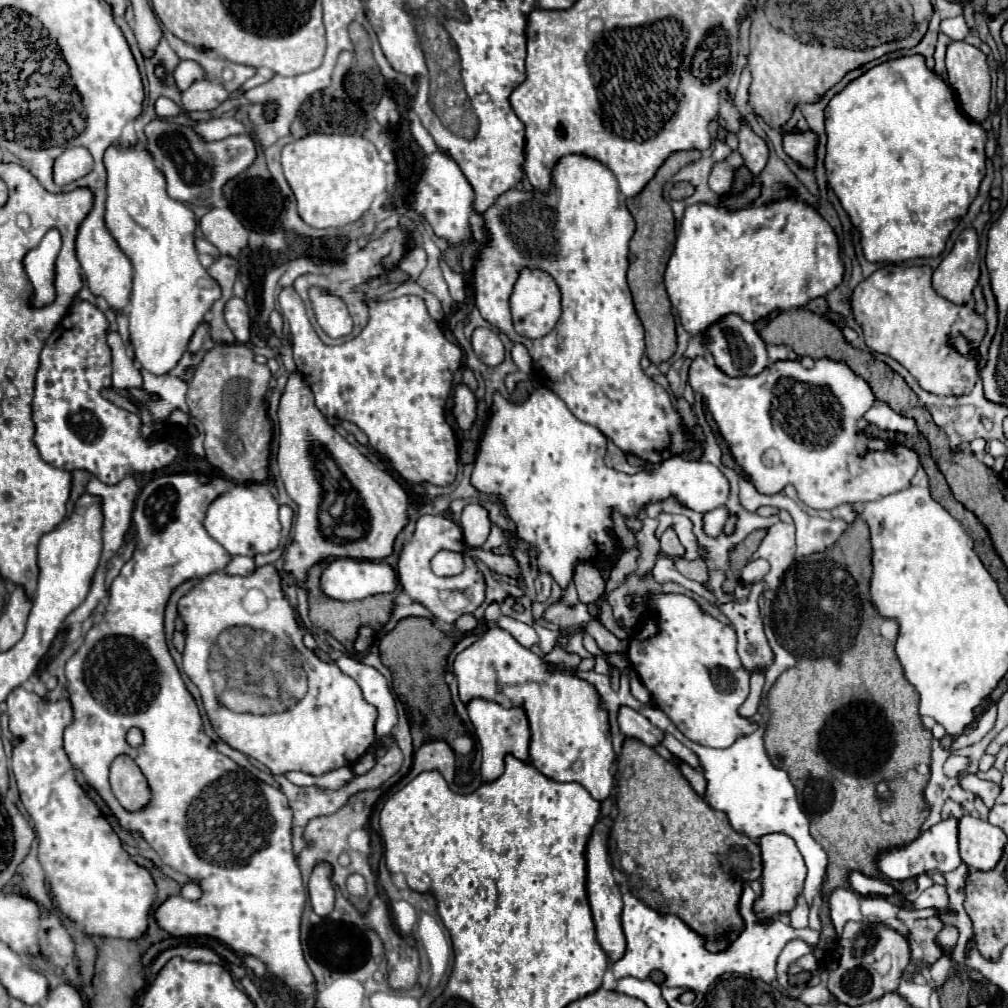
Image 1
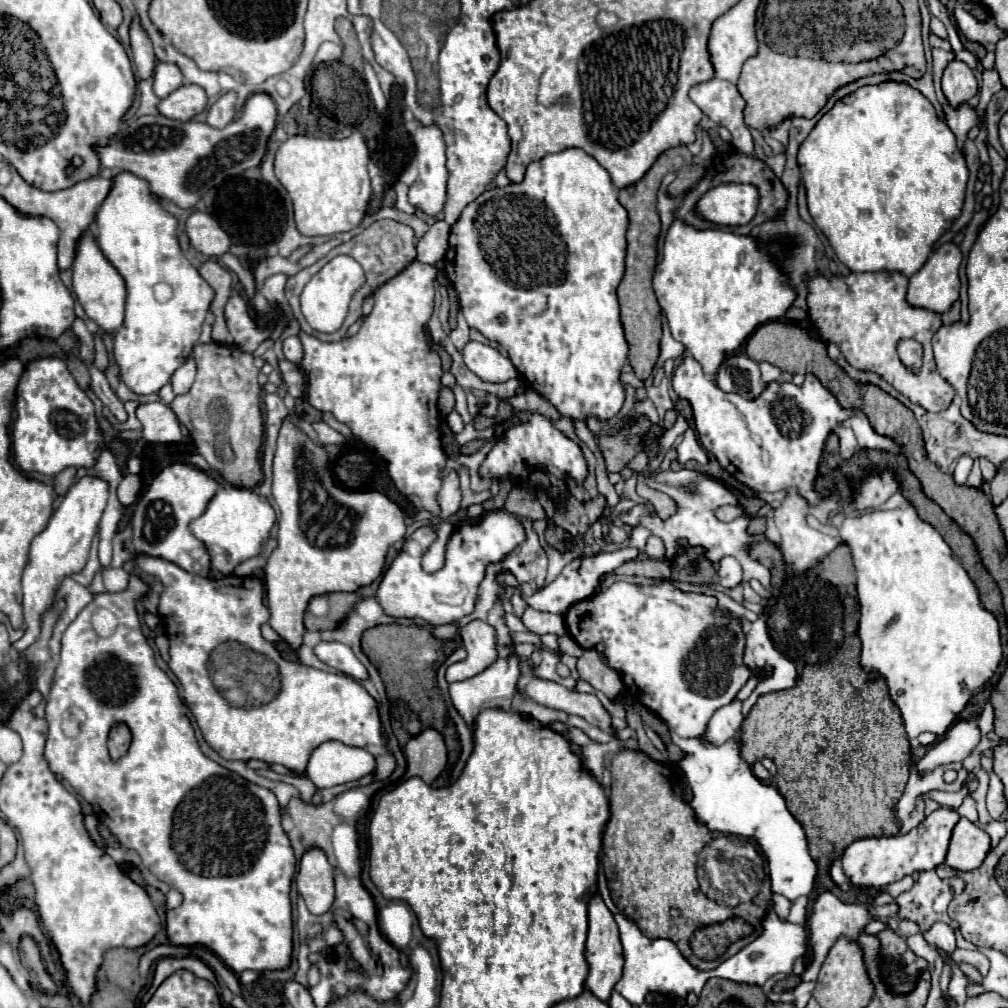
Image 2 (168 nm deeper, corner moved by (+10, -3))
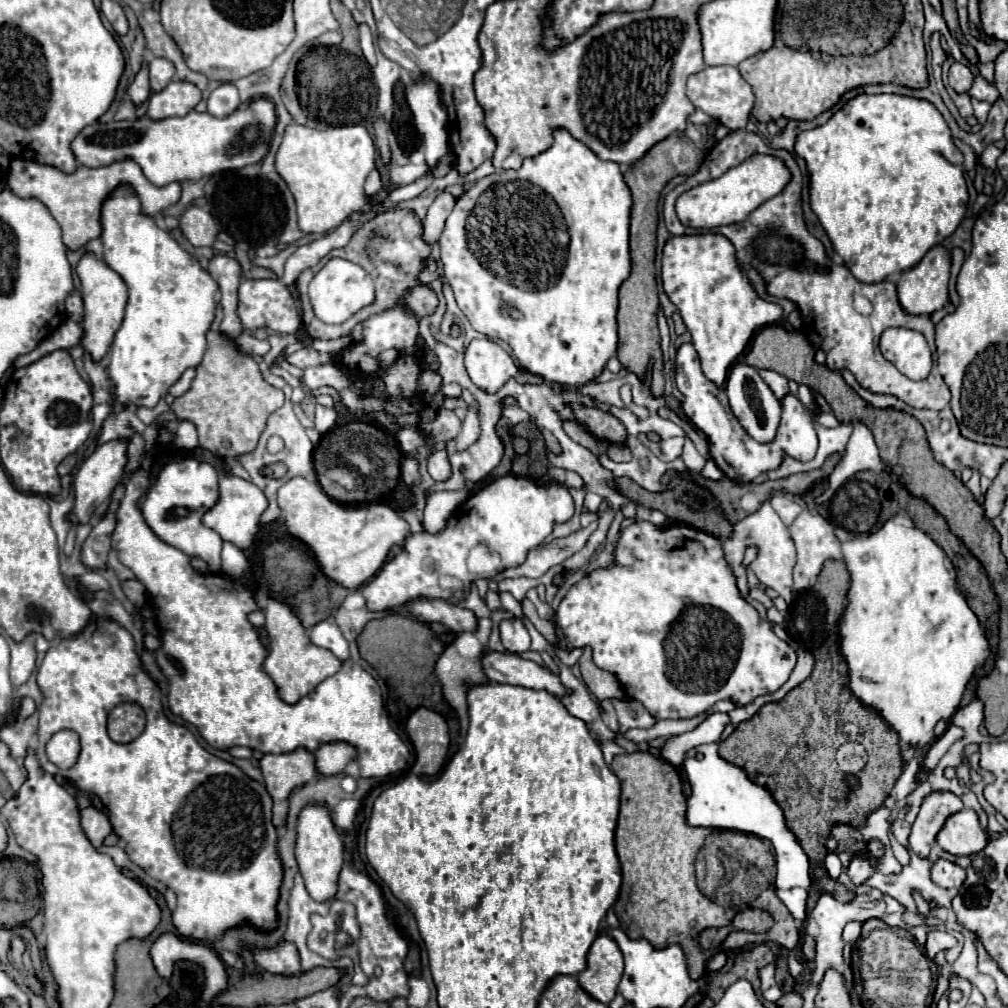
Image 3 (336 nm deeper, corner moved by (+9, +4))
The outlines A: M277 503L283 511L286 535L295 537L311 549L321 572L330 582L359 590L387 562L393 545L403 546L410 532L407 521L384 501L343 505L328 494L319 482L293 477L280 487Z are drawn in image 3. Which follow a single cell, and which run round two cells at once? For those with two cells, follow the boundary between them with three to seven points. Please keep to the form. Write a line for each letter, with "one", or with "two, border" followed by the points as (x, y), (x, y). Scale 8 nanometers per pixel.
A: one

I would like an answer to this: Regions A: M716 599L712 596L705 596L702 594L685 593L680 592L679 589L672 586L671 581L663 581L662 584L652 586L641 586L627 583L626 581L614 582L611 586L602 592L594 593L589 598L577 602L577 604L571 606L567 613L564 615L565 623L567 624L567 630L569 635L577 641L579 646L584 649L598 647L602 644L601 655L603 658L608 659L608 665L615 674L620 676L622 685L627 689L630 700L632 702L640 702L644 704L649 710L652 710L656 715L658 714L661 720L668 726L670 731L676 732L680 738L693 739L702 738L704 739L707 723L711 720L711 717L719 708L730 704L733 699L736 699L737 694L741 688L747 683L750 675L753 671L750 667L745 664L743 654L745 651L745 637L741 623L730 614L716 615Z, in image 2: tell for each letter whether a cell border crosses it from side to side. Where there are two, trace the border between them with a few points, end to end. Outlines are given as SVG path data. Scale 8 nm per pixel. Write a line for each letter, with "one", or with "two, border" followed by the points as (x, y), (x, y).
A: one

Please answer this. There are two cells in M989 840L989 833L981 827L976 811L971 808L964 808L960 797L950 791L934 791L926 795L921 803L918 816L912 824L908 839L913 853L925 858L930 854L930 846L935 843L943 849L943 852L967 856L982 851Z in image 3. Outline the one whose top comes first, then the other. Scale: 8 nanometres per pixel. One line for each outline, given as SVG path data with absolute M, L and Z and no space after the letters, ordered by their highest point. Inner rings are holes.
M934 791L926 795L921 803L918 816L911 827L909 846L919 857L927 858L931 845L936 842L938 831L950 815L964 809L964 804L950 791Z
M964 808L946 819L935 843L943 852L967 856L982 851L989 840L989 833L981 827L976 811Z

